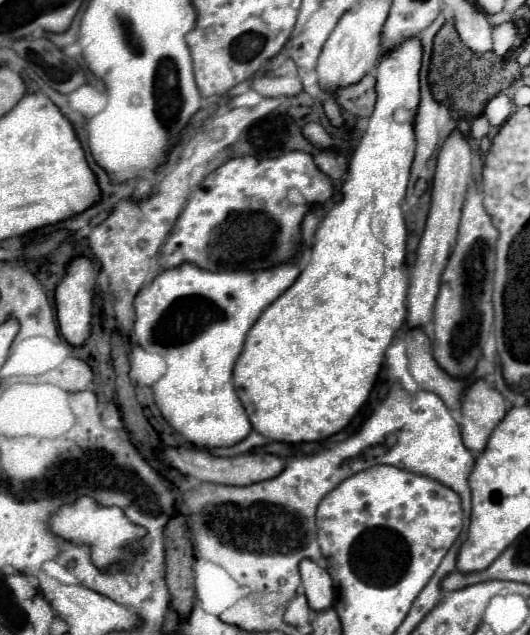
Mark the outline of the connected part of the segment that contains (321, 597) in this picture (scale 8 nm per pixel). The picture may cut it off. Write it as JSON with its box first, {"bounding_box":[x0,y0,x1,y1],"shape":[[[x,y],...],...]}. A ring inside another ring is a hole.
{"bounding_box":[300,558,334,612],"shape":[[[304,558],[300,562],[300,576],[310,608],[314,612],[330,608],[334,602],[334,586],[330,574],[324,568],[320,568],[314,560]]]}

